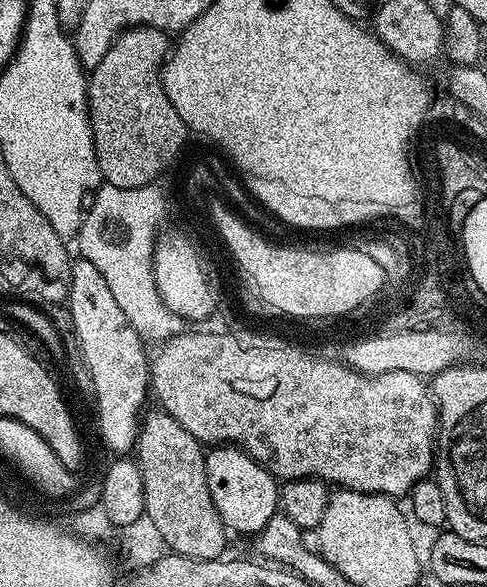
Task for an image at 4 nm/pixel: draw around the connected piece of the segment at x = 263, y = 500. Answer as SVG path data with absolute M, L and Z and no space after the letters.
M215 445L206 452L209 494L227 529L243 535L258 536L269 519L280 510L279 488L275 476L262 467L252 455L230 445Z

